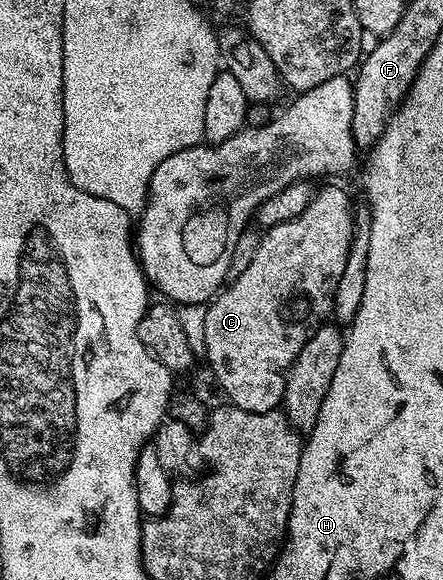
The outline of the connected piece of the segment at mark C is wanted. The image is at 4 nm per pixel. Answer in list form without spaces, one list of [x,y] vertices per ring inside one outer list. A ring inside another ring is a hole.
[[[323,187],[320,191],[318,188],[312,194],[305,213],[262,232],[259,248],[249,269],[234,276],[206,304],[205,361],[211,365],[211,371],[220,389],[227,394],[230,406],[240,407],[249,413],[265,413],[276,410],[282,404],[287,372],[291,370],[297,353],[301,353],[305,341],[309,341],[332,314],[337,281],[341,281],[345,261],[349,261],[355,212],[350,197],[341,188]]]

